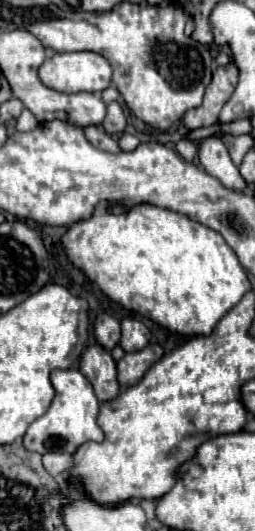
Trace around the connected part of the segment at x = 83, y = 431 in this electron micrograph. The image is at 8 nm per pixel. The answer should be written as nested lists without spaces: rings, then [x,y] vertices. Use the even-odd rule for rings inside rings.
[[[72,368],[72,370],[54,370],[52,372],[52,384],[54,384],[56,396],[54,396],[48,412],[44,416],[36,418],[30,424],[28,432],[24,434],[24,446],[28,450],[38,452],[38,454],[46,454],[46,452],[74,454],[88,440],[102,442],[104,432],[96,424],[100,402],[98,402],[94,390],[92,390],[92,384],[88,382],[88,378],[76,368]]]

